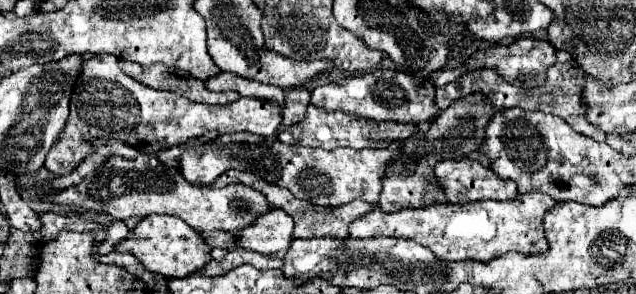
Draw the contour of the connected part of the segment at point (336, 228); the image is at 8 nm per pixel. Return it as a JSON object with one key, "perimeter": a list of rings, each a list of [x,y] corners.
{"perimeter":[[[229,170],[225,174],[221,174],[217,178],[217,182],[213,182],[211,186],[213,188],[221,188],[221,186],[227,186],[231,182],[241,182],[241,184],[247,184],[247,186],[253,186],[253,190],[265,194],[265,198],[269,198],[269,206],[273,208],[281,208],[285,210],[287,214],[291,214],[291,218],[295,220],[295,230],[293,230],[293,238],[321,238],[321,236],[333,236],[333,238],[347,238],[349,236],[349,224],[357,218],[361,218],[363,214],[367,214],[371,210],[371,206],[363,200],[353,200],[349,204],[343,204],[343,206],[337,206],[337,208],[321,208],[321,206],[313,206],[305,200],[299,200],[295,198],[289,190],[281,188],[281,186],[275,186],[275,184],[269,184],[261,178],[257,178],[255,174],[249,174],[249,172],[241,172],[241,170]]]}

